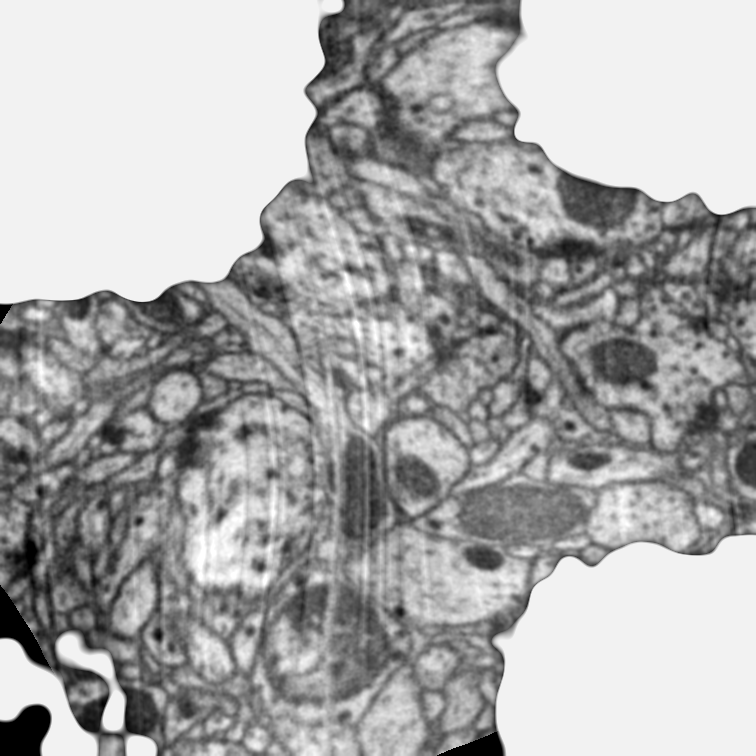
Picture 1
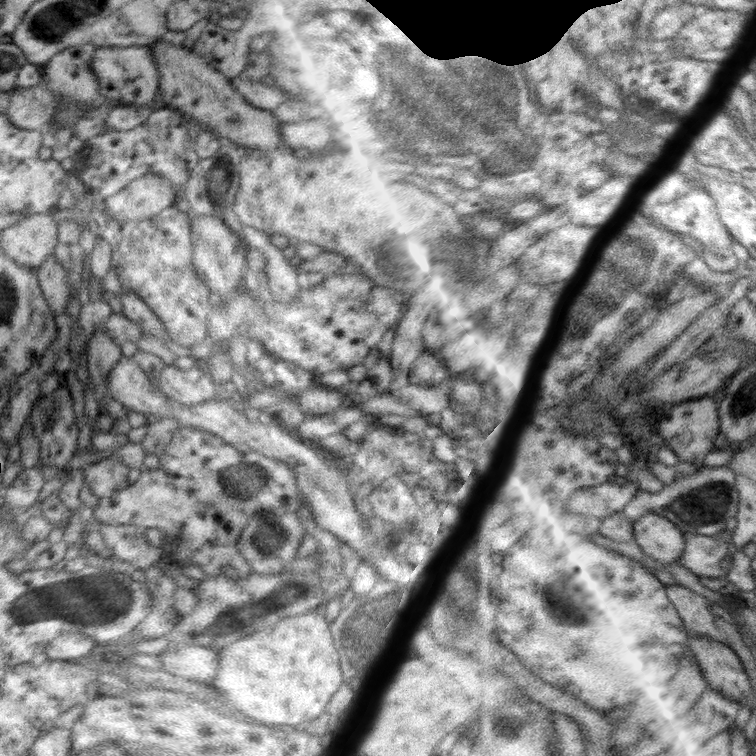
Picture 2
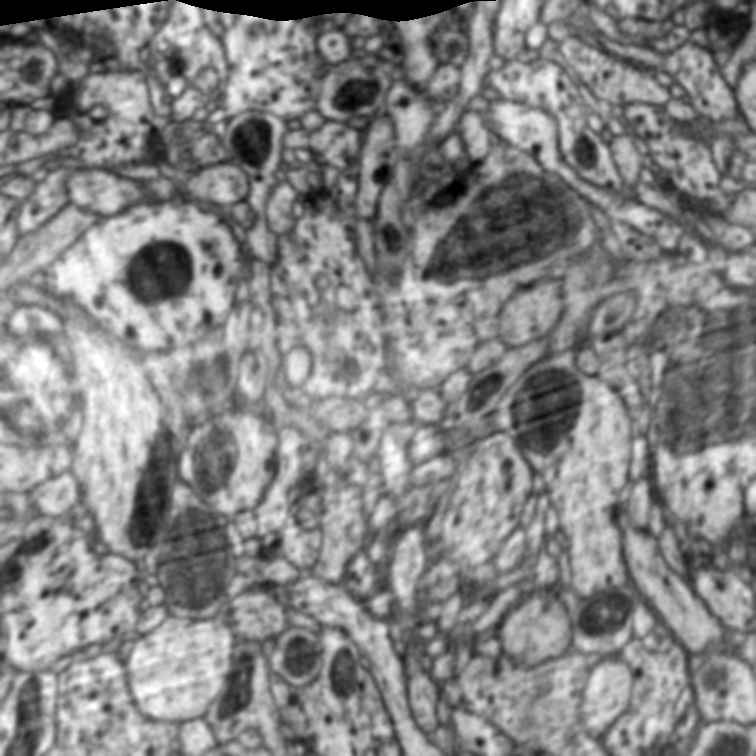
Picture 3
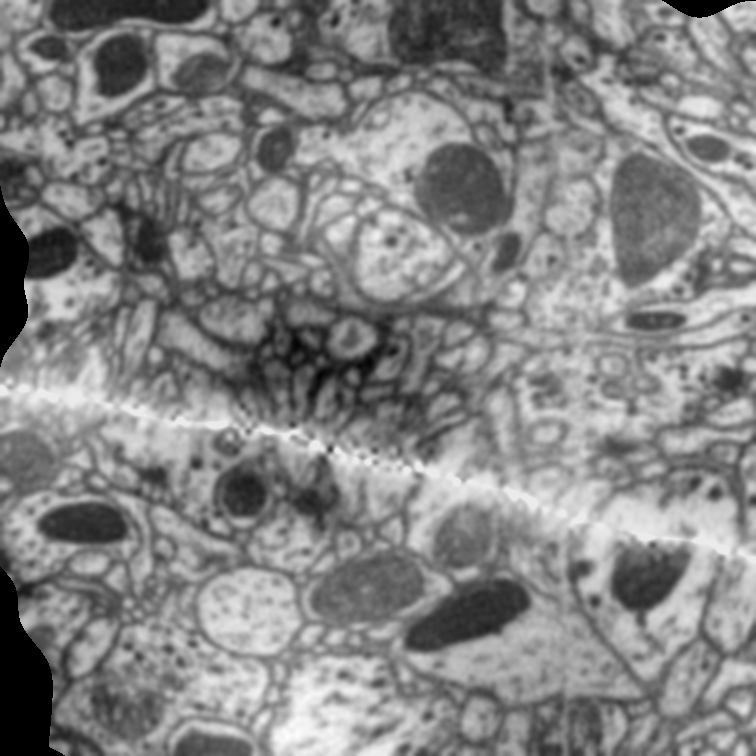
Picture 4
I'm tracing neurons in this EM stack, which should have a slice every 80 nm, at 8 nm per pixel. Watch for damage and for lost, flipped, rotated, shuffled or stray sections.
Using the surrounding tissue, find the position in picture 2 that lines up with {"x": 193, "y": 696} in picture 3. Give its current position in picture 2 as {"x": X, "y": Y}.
{"x": 252, "y": 661}

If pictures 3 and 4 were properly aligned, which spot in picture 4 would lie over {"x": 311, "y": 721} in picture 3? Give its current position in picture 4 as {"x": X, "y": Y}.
{"x": 181, "y": 482}

